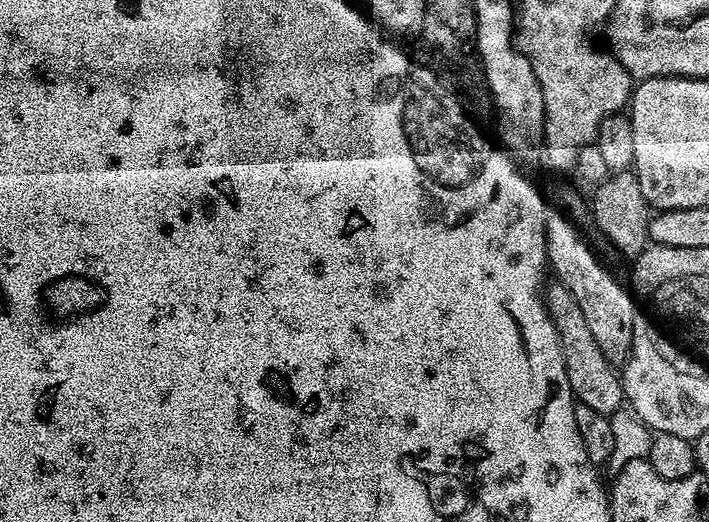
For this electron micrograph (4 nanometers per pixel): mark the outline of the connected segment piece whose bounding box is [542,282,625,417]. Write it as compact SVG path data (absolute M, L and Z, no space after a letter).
M562 283L550 284L542 292L544 307L548 309L548 317L552 319L558 330L564 369L572 395L579 403L590 406L590 410L598 410L598 414L611 417L613 412L621 411L625 403L621 373L609 362L606 354L598 350L598 342L594 342L594 334L590 334L590 325L586 323L586 317L582 314L578 302L574 302L574 294L570 294L570 290Z

